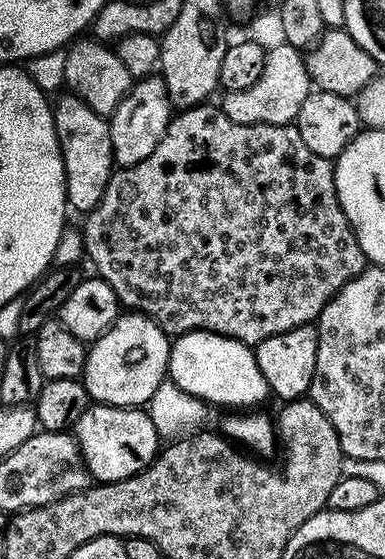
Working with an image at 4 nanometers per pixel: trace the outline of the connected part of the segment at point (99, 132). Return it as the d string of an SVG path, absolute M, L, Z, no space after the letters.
M63 93L58 96L59 100L54 100L53 110L55 113L55 128L59 138L59 148L63 158L63 168L65 169L65 189L67 190L67 205L72 212L80 211L86 213L101 201L105 193L105 185L109 185L109 177L116 166L113 153L113 141L111 140L111 125L104 116L93 113L85 101L81 101L73 94Z

